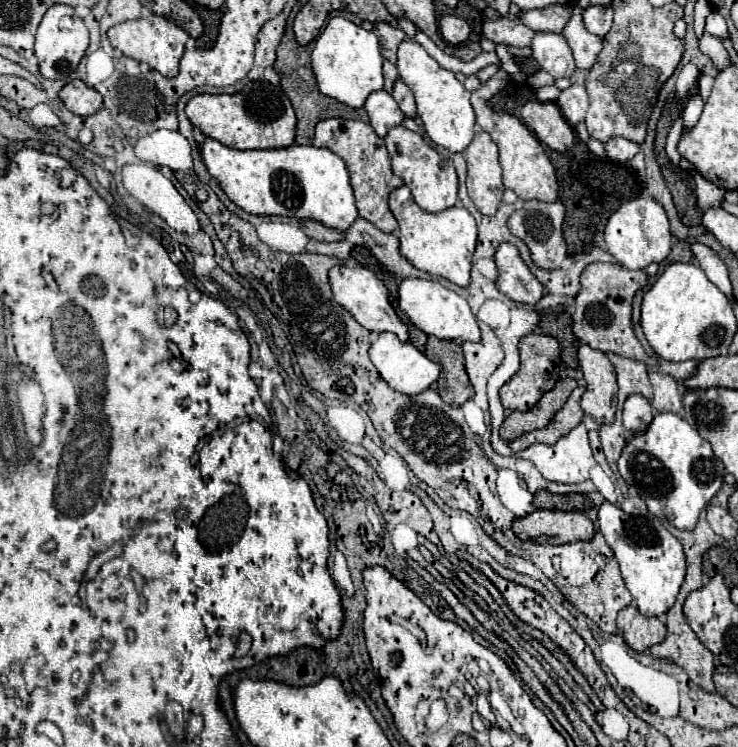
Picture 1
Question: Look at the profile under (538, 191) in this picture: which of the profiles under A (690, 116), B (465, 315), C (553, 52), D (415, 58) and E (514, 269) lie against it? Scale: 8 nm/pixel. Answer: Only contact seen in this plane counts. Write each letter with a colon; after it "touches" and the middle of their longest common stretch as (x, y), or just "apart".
A: apart
B: apart
C: apart
D: touches (472, 108)
E: apart

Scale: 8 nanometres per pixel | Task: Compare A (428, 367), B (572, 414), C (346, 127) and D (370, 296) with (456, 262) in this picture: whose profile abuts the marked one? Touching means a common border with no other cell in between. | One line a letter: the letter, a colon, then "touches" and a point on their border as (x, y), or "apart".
A: apart
B: apart
C: touches (389, 207)
D: apart

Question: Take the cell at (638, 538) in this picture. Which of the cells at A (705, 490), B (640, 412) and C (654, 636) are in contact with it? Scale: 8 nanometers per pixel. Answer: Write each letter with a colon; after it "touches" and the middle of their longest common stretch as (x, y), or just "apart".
A: touches (657, 518)
B: apart
C: touches (641, 612)

